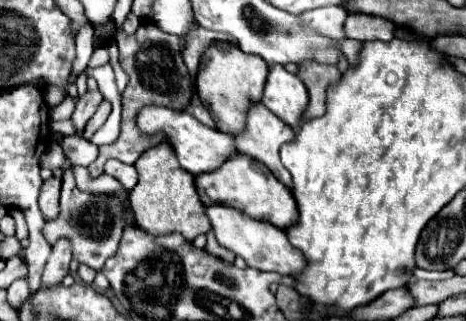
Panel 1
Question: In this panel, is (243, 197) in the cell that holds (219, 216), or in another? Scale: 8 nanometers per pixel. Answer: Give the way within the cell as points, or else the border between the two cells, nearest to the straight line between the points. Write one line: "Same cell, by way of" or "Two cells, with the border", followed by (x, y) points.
Two cells, with the border (205, 206), (228, 206), (240, 210), (240, 213), (250, 216), (252, 219), (267, 221), (285, 230)

